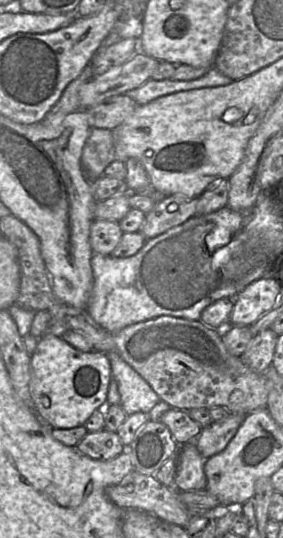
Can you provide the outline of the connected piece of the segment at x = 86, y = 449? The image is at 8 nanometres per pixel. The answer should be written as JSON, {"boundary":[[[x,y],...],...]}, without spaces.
{"boundary":[[[104,429],[87,432],[75,448],[83,455],[101,461],[113,459],[123,451],[117,433]]]}

